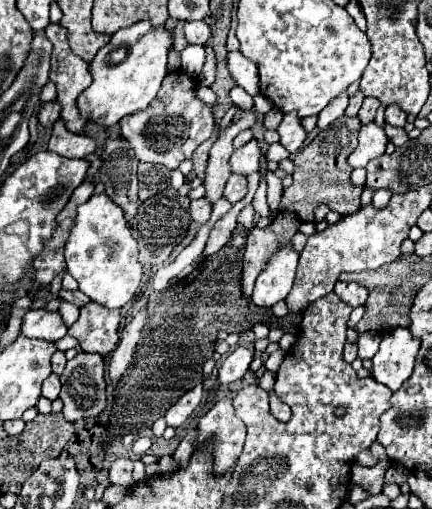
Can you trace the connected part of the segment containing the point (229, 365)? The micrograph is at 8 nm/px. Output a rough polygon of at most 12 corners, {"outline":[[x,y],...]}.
{"outline":[[236,347],[222,361],[220,383],[232,383],[244,377],[254,353]]}

